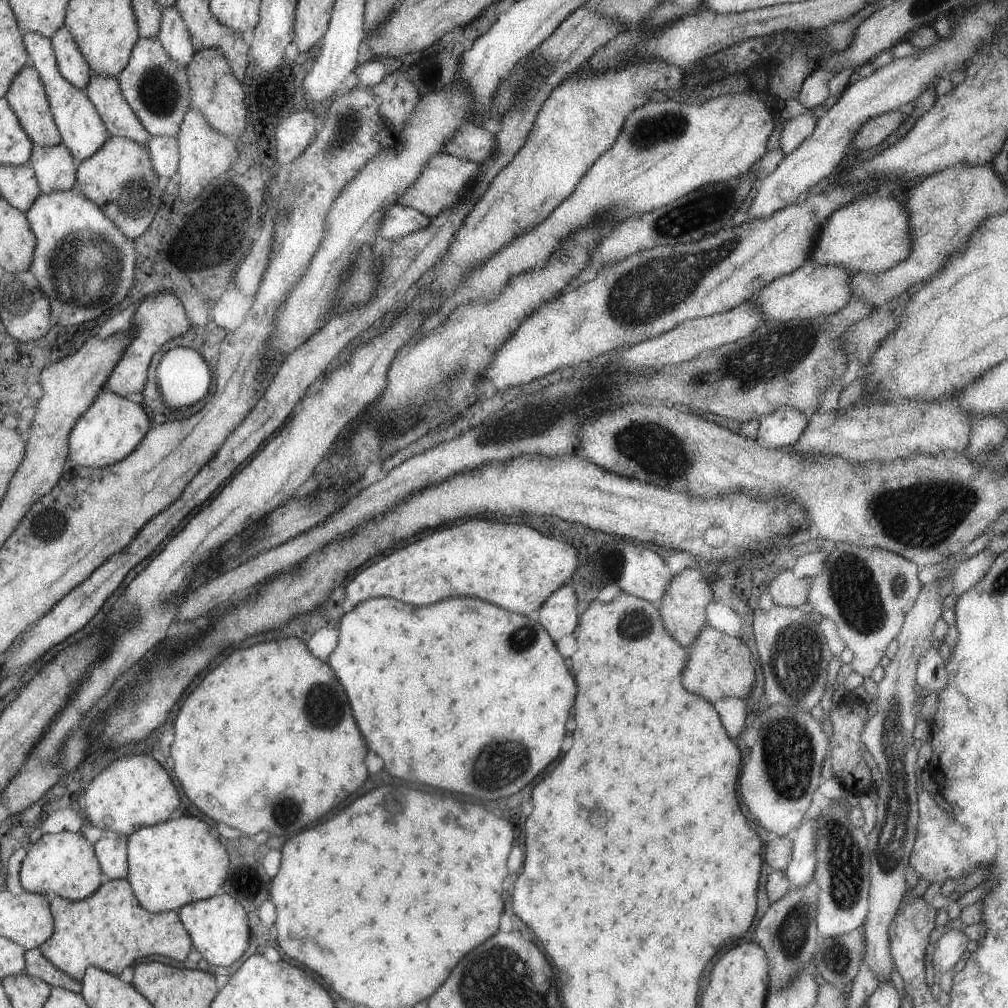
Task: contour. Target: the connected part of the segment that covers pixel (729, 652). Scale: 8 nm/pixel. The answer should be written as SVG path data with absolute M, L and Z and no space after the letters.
M706 625L699 632L692 650L685 670L682 671L682 682L686 690L698 696L704 696L712 704L724 697L743 699L750 696L754 682L756 682L756 675L754 666L752 666L752 654L742 639L731 637L729 634Z

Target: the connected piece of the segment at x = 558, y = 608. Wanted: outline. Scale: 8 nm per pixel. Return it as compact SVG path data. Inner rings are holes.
M562 585L546 599L534 617L555 643L569 634L576 633L580 619L574 587Z

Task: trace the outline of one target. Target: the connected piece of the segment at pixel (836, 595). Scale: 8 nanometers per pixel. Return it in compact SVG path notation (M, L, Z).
M837 543L828 552L822 574L811 579L807 602L812 604L814 611L835 622L846 648L853 652L853 661L848 669L863 677L870 677L871 672L880 664L880 660L886 656L890 642L900 634L906 614L911 611L923 587L918 576L921 567L895 552L880 547L859 547L852 543Z

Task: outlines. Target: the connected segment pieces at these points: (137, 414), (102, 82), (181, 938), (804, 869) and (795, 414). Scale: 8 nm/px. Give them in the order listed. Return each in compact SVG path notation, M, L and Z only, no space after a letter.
M108 391L78 417L68 437L68 460L78 466L99 469L124 460L142 441L153 425L139 404Z
M93 74L86 89L88 98L112 137L126 137L146 148L153 136L142 126L127 103L117 76Z
M127 878L110 879L106 884L101 884L94 894L84 900L71 901L56 895L50 902L50 908L54 917L55 931L38 949L30 949L25 952L25 972L44 980L53 987L60 987L76 994L82 992L81 980L88 967L98 967L103 971L120 975L126 966L134 968L134 962L144 956L162 954L162 956L183 962L192 950L192 939L179 919L179 915L175 911L148 912L137 901Z
M812 818L800 824L795 837L792 840L792 862L785 870L790 882L790 889L806 886L815 874L817 819Z
M783 407L759 418L758 441L772 449L791 447L801 437L809 420L803 411Z

